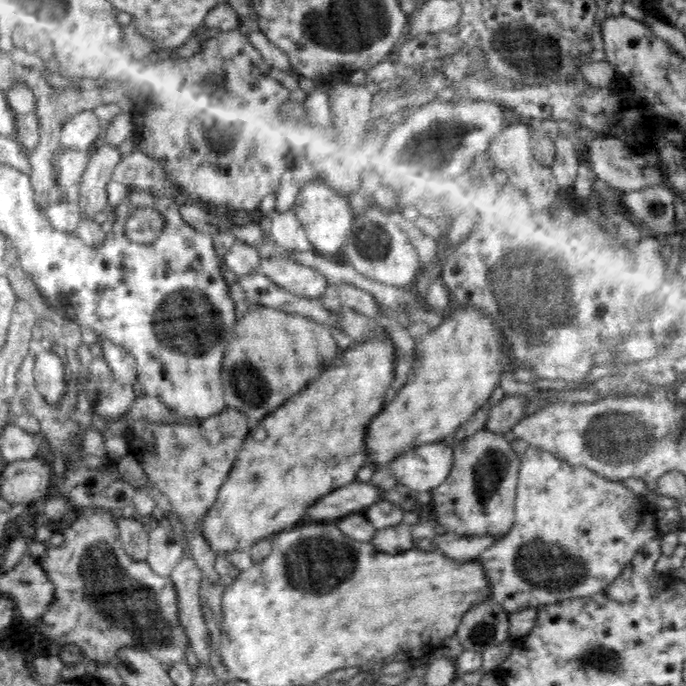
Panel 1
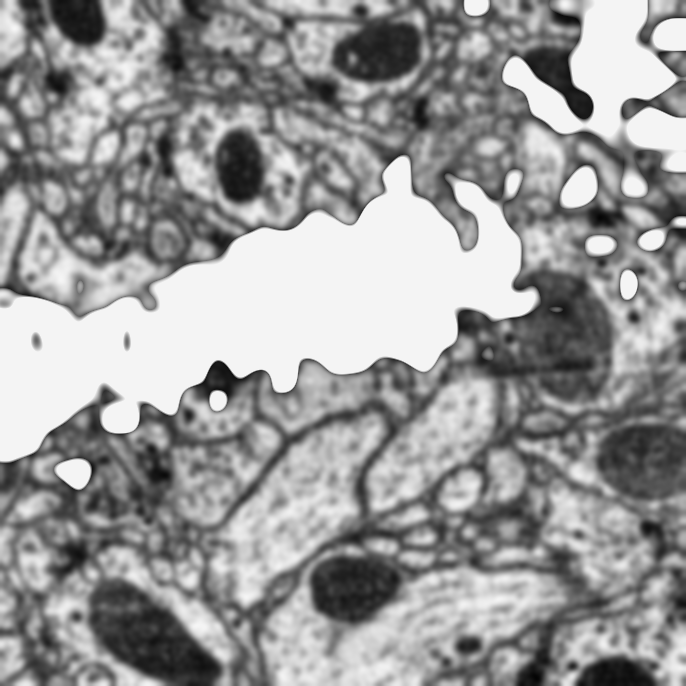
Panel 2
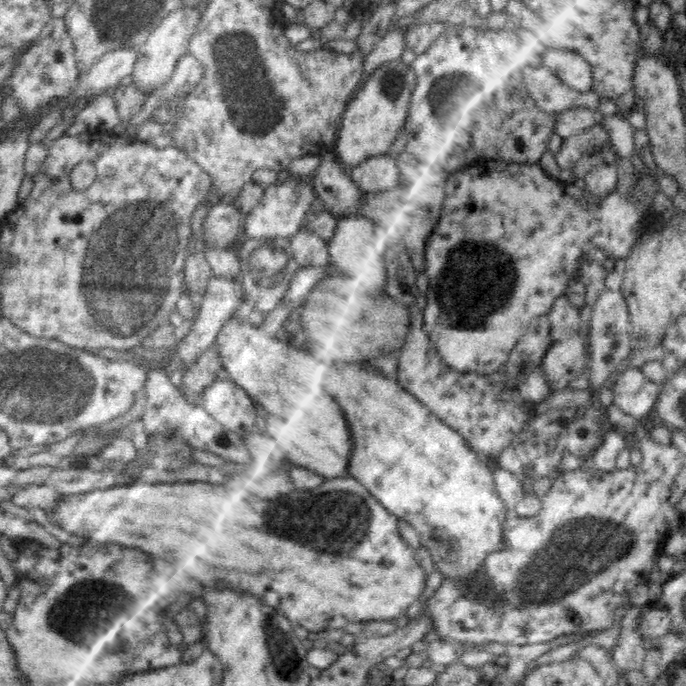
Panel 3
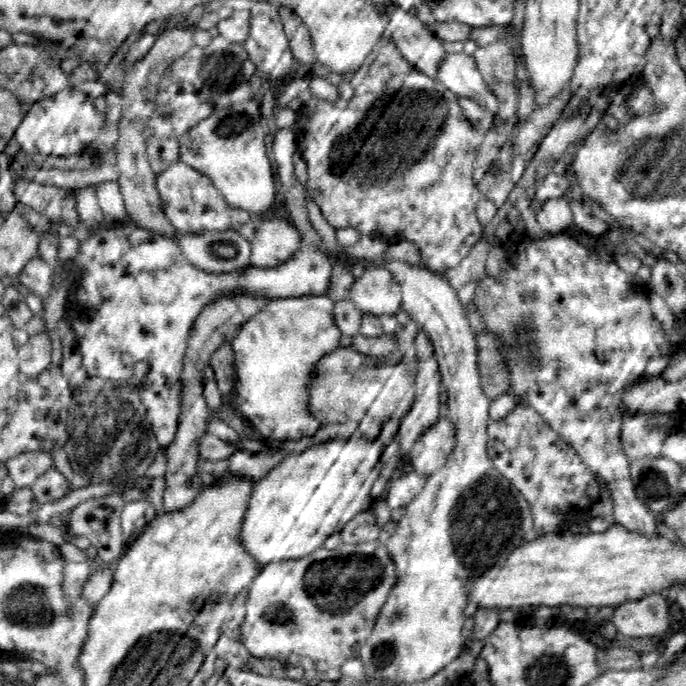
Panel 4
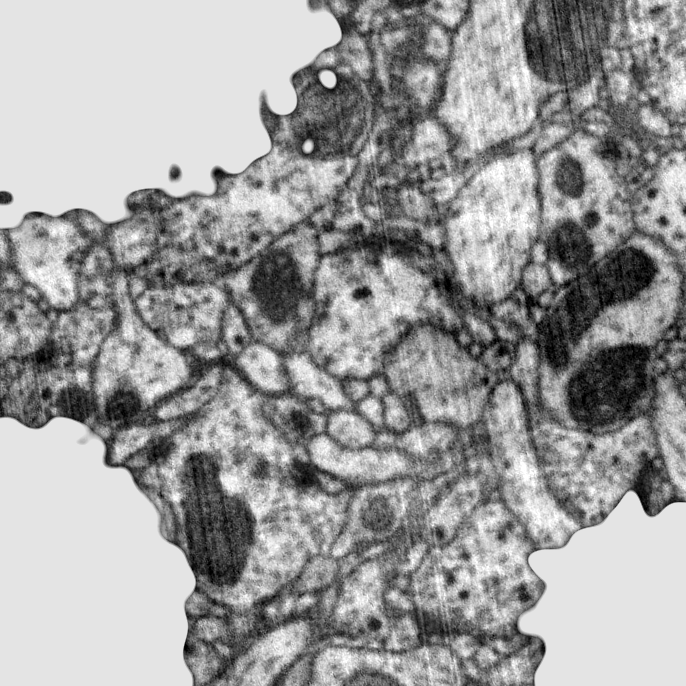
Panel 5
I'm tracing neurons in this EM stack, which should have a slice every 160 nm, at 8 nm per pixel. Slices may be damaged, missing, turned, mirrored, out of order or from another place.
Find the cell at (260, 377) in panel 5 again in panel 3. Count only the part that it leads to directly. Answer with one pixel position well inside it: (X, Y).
(379, 172)

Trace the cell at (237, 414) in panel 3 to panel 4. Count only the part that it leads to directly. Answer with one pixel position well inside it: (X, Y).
(436, 446)

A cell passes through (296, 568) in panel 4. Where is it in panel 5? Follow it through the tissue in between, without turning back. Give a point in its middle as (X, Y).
(586, 212)

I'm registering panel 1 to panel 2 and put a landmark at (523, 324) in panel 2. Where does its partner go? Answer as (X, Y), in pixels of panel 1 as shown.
(499, 297)

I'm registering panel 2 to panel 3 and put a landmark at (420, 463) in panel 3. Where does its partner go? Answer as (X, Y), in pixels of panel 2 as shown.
(270, 527)

